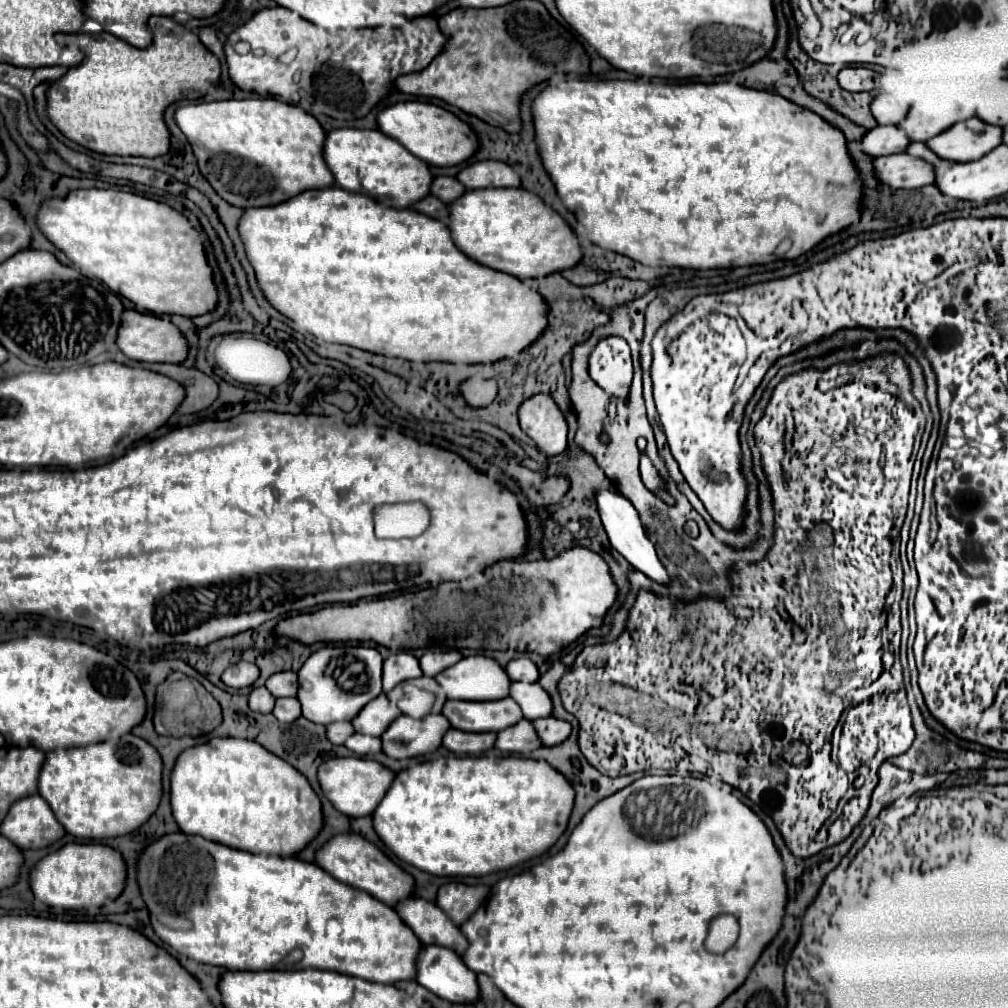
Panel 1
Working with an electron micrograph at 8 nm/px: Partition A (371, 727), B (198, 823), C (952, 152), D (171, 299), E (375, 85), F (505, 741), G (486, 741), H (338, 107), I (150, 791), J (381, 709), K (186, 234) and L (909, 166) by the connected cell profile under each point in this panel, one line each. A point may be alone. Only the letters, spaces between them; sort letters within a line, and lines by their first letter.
A J
B
C
D K
E H
F
G
I
L

